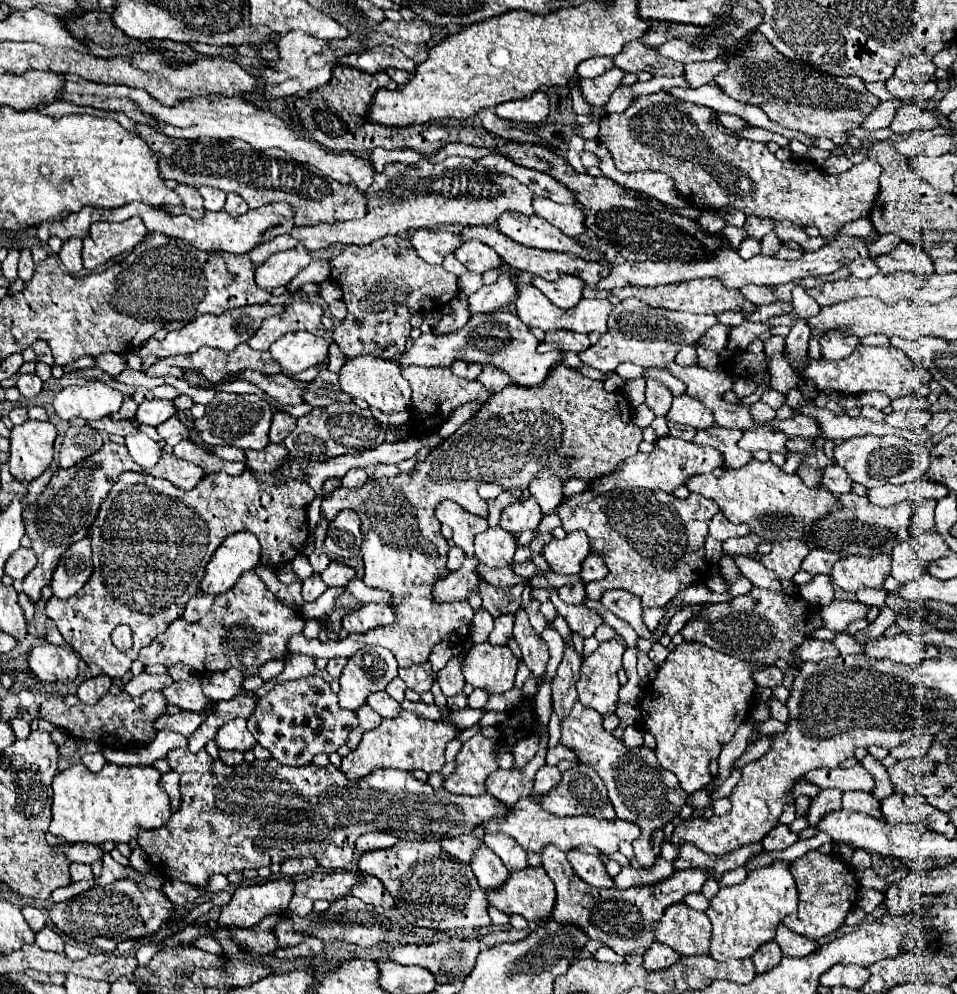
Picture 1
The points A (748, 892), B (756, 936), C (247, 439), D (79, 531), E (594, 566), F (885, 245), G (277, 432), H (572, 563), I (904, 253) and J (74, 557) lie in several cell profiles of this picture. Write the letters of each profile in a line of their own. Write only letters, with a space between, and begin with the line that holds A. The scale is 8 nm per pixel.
A B
C
D
E
F
G
H
I
J

